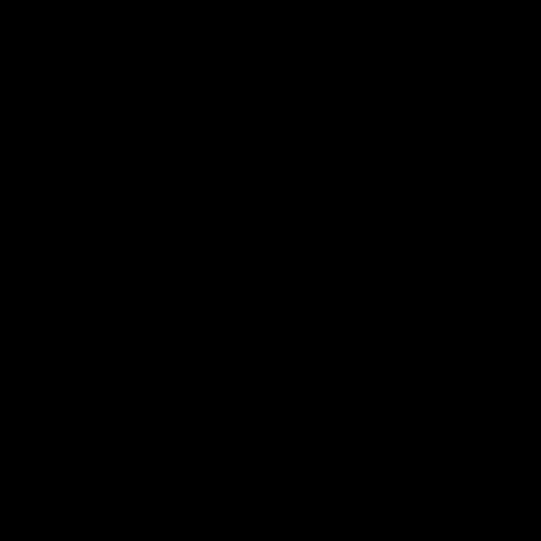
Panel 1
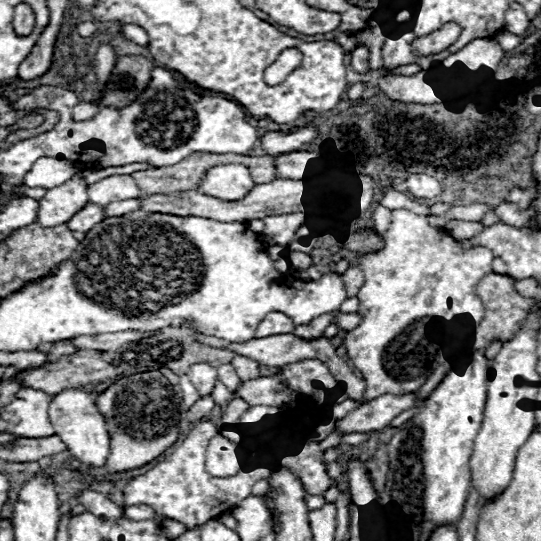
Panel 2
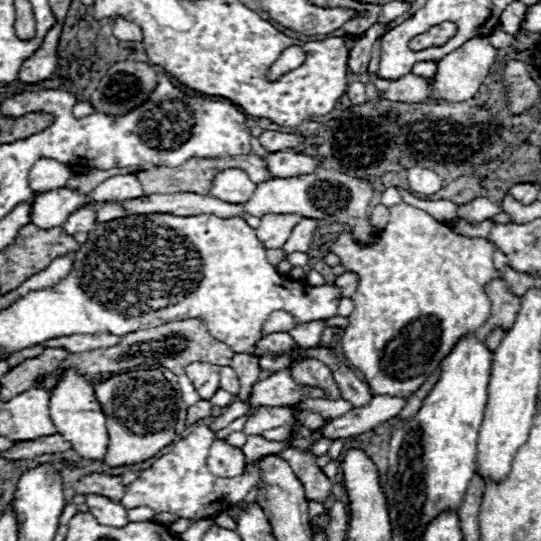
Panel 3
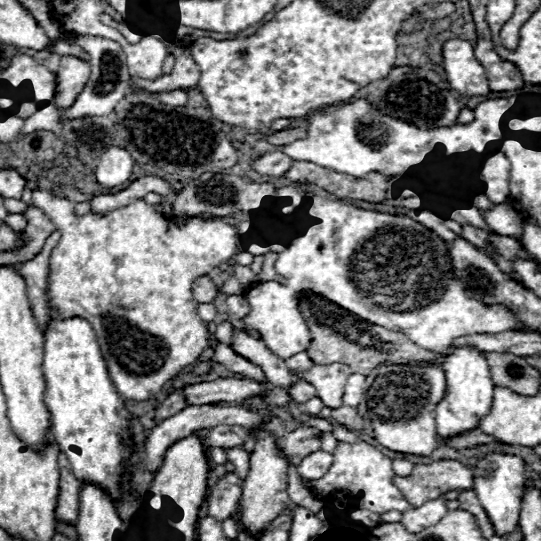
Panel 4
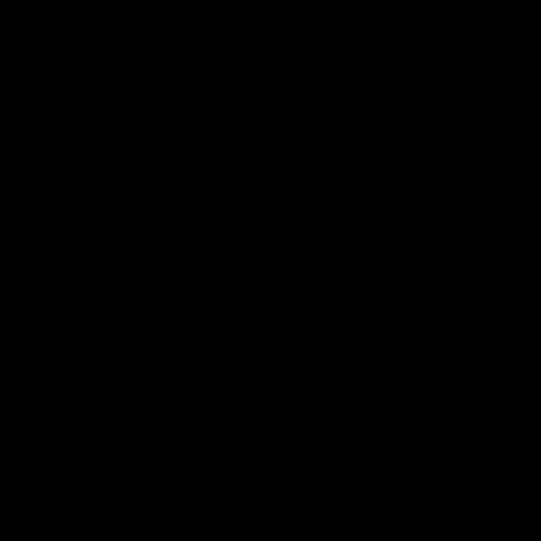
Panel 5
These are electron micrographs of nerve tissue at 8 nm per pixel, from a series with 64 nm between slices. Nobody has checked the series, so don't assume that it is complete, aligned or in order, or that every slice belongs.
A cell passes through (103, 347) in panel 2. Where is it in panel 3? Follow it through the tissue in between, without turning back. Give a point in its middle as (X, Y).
(75, 344)

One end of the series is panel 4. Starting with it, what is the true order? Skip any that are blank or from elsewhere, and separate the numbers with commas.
4, 3, 2

